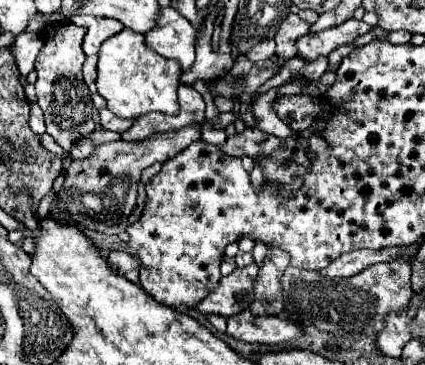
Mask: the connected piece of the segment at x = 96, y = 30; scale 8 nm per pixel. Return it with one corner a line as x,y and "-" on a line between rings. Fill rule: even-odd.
78,17
78,19
72,19
76,25
82,25
86,27
86,35
84,35
84,41
82,41
82,49
86,55
98,55
98,47
110,39
112,35
120,33
124,27
122,23
114,21
114,19
94,19
94,17

